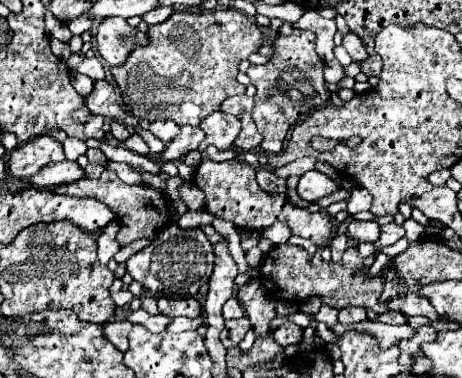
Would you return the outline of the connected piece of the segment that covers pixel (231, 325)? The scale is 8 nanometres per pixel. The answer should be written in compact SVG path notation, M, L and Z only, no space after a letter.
M242 316L238 320L226 320L226 326L224 326L222 334L220 334L220 340L222 340L222 344L226 348L234 348L234 346L240 344L240 340L244 338L244 334L250 328L252 328L252 324L250 324L250 320L246 316Z

